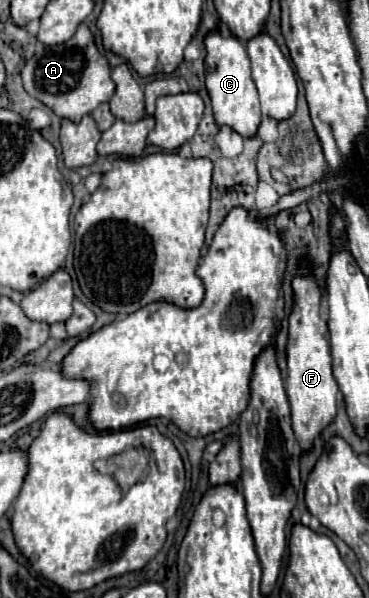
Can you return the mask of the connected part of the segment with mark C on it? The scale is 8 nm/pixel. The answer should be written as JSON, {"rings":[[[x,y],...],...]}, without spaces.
{"rings":[[[219,27],[211,29],[205,39],[205,85],[209,91],[213,113],[217,125],[229,125],[243,137],[255,137],[257,127],[261,123],[261,109],[259,109],[259,95],[255,83],[251,79],[249,55],[245,45],[235,35],[225,35]]]}

